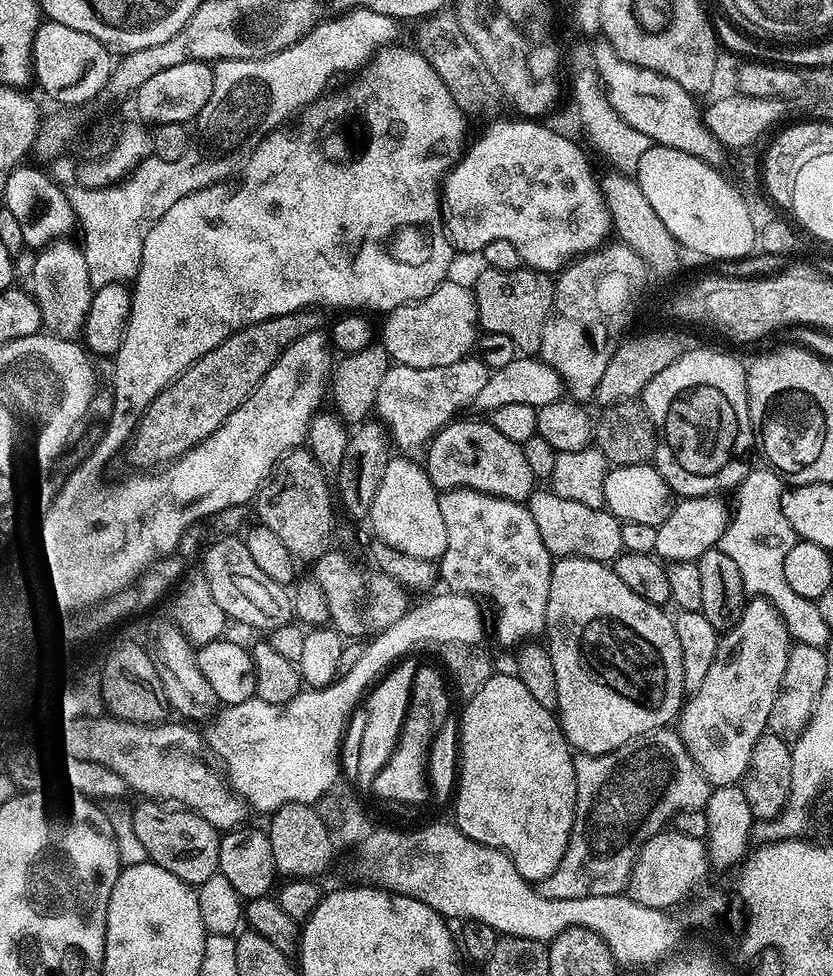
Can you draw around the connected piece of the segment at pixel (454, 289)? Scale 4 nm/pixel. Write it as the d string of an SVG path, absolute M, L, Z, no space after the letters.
M445 282L439 284L426 298L416 300L412 304L403 304L383 317L382 345L388 352L389 361L429 368L430 366L450 366L450 362L458 362L469 355L476 347L478 335L478 310L476 309L476 294L471 287L464 284Z

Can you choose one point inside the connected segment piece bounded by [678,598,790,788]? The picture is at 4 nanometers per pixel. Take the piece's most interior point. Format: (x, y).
(720, 723)

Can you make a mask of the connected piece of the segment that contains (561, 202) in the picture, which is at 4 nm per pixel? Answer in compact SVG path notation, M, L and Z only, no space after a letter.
M516 118L520 120L504 120L489 123L488 129L481 134L480 140L476 140L467 145L466 151L456 161L451 172L442 181L442 215L444 217L444 230L448 234L448 240L457 253L476 252L483 253L486 242L501 240L514 245L514 250L518 250L521 261L527 267L534 268L538 272L549 274L559 273L568 267L569 263L581 256L586 256L590 252L596 251L609 239L612 232L612 215L608 213L608 207L604 201L604 195L600 189L598 176L592 173L592 168L588 165L588 160L584 157L584 152L568 136L563 136L560 132L555 132L552 128L543 128L543 123L532 118Z

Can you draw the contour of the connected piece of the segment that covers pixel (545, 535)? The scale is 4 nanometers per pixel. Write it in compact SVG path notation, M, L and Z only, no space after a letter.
M550 490L534 491L527 499L526 506L534 518L534 526L538 526L538 534L542 534L542 542L546 542L546 550L553 557L577 556L583 560L612 562L624 552L621 521L604 508L582 506L582 502L558 498L558 494Z

